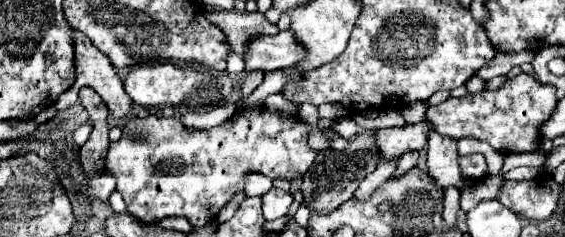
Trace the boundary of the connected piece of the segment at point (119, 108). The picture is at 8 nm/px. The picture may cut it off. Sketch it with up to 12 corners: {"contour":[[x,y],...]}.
{"contour":[[75,31],[73,87],[55,109],[71,107],[81,87],[107,101],[113,119],[131,111],[111,61]]}

